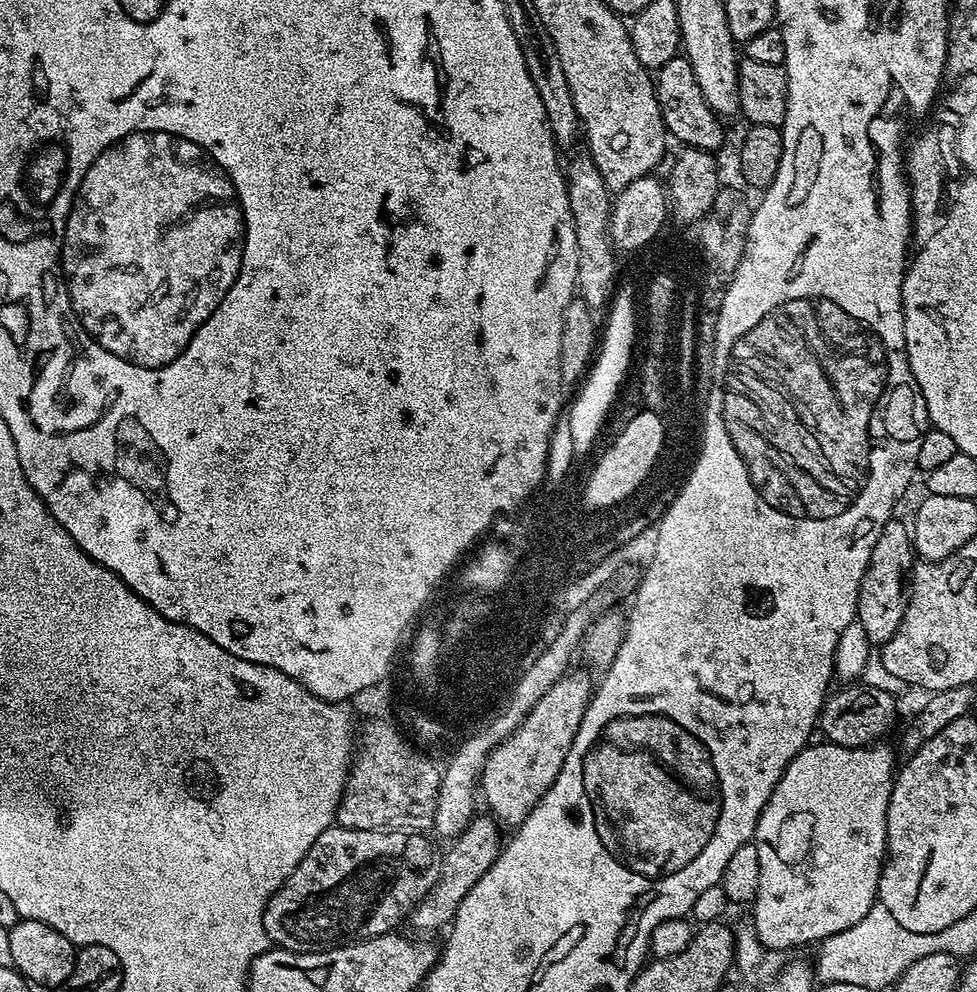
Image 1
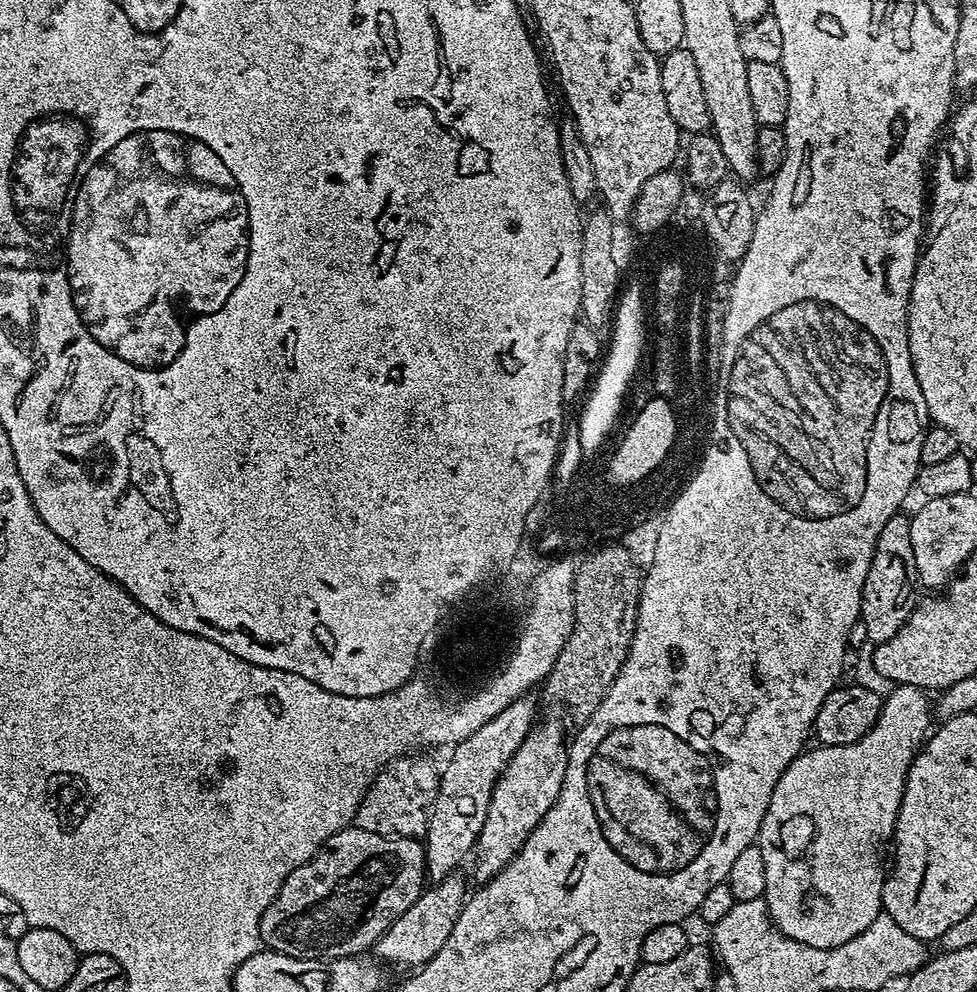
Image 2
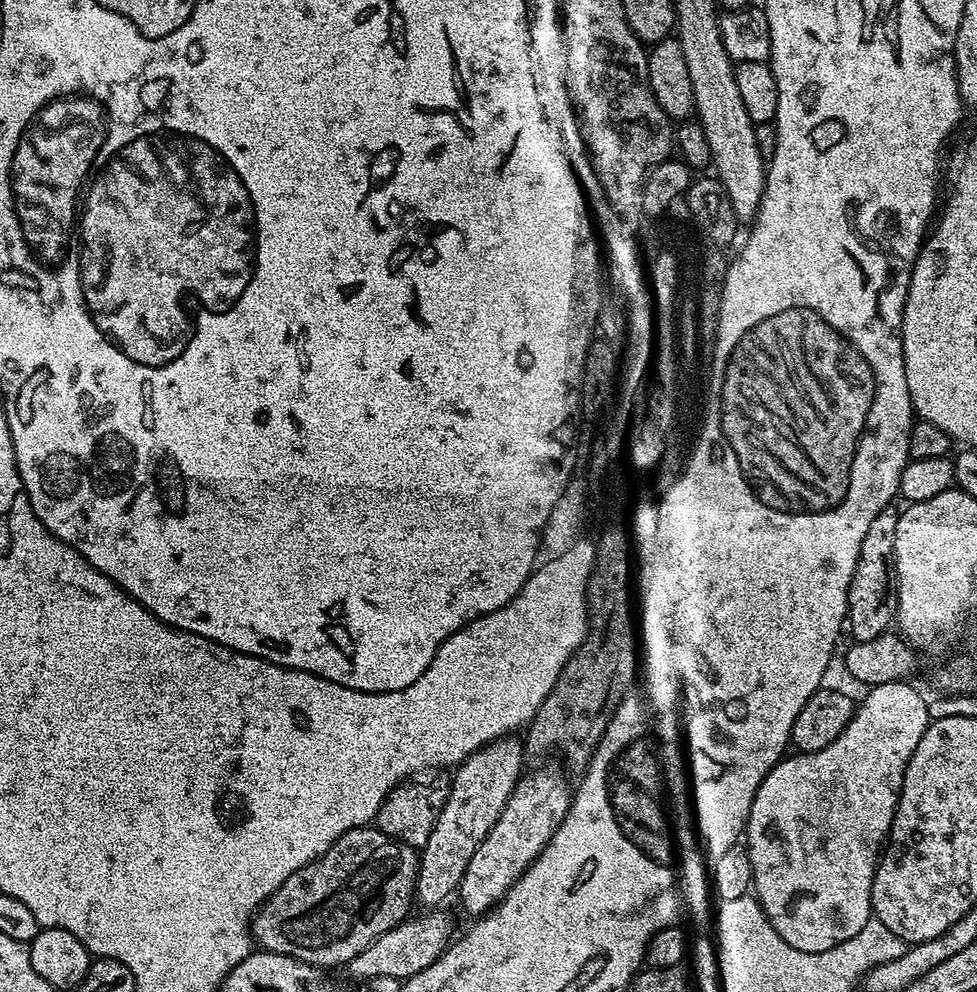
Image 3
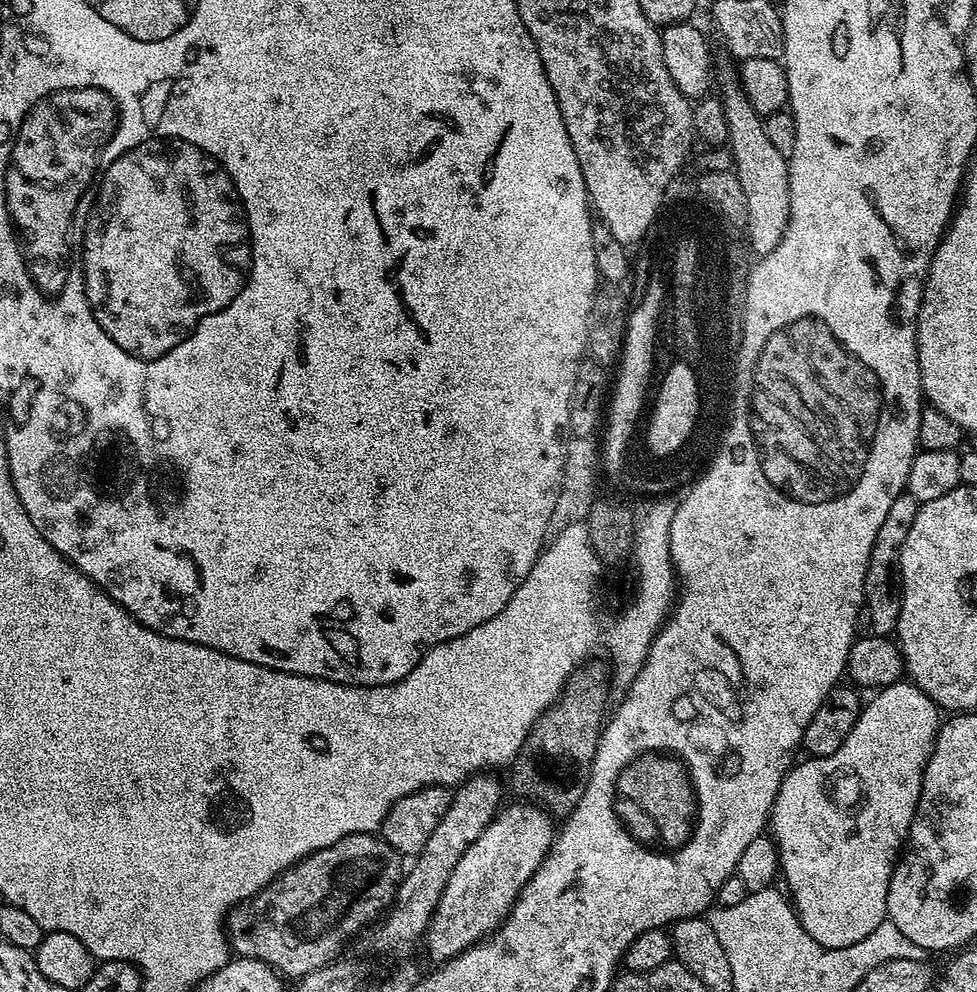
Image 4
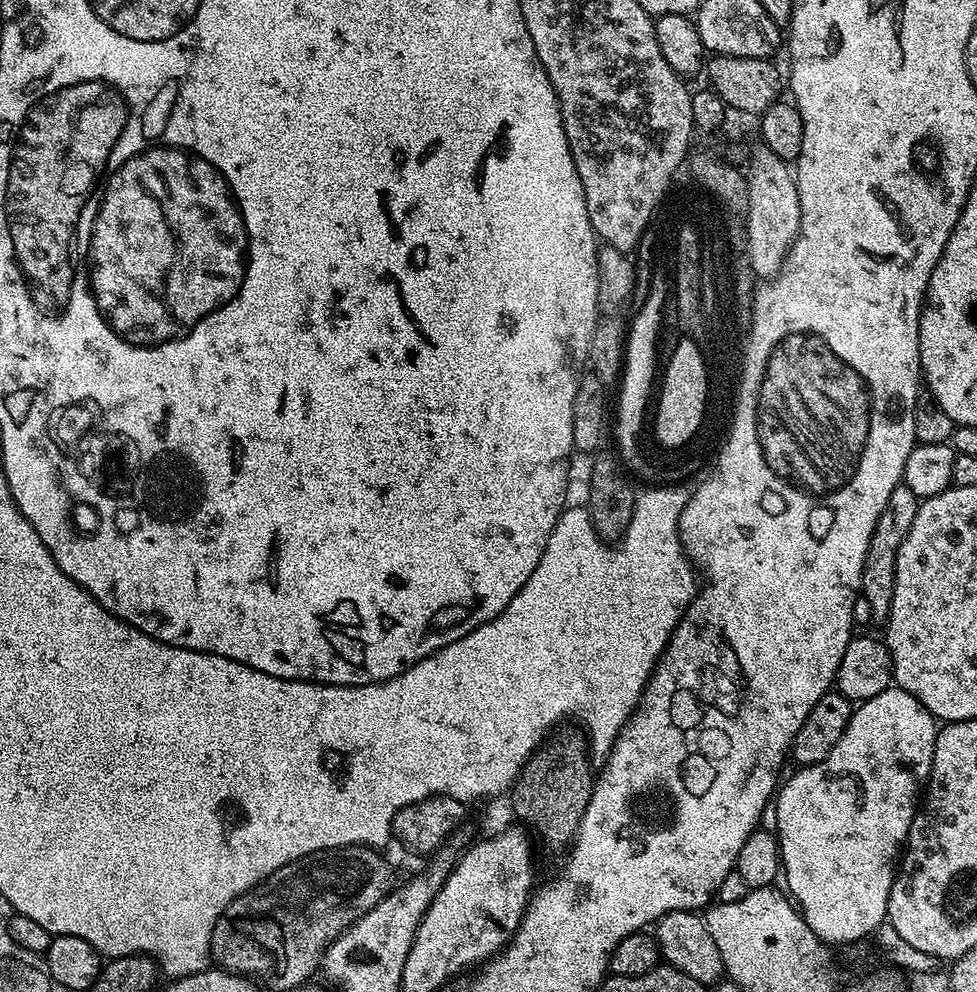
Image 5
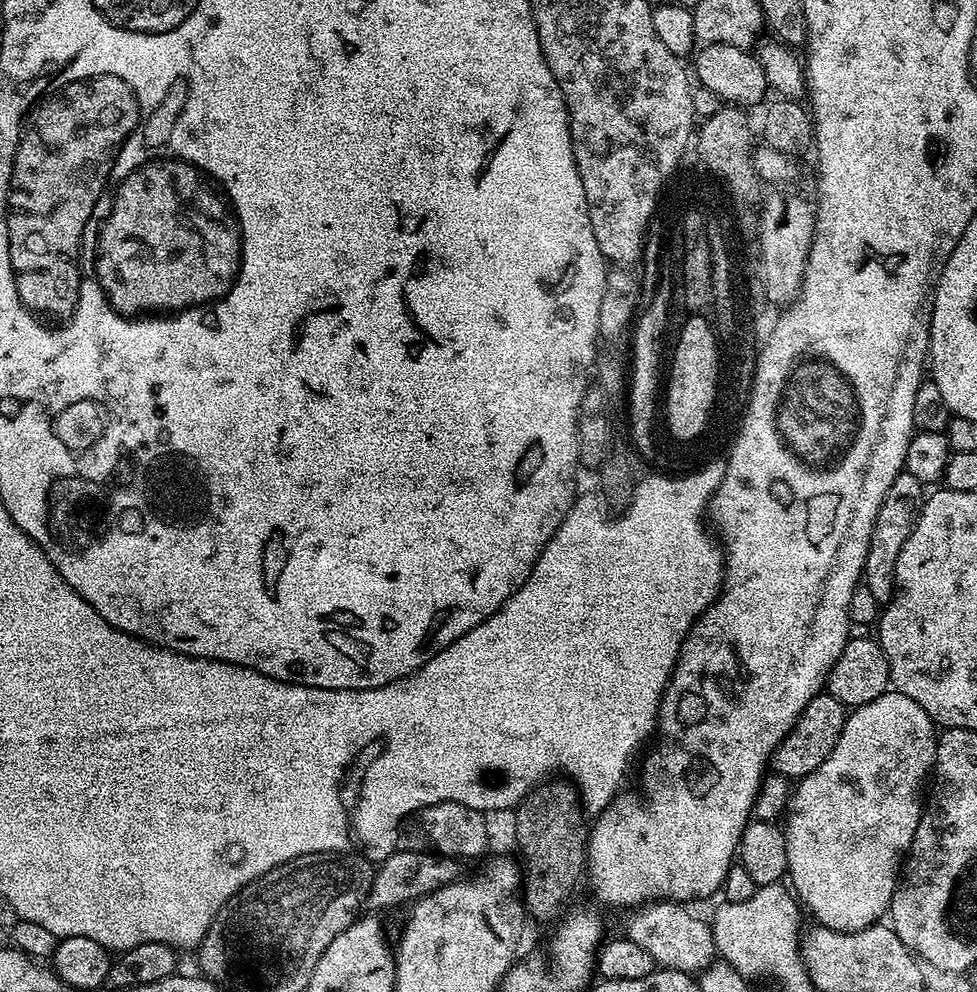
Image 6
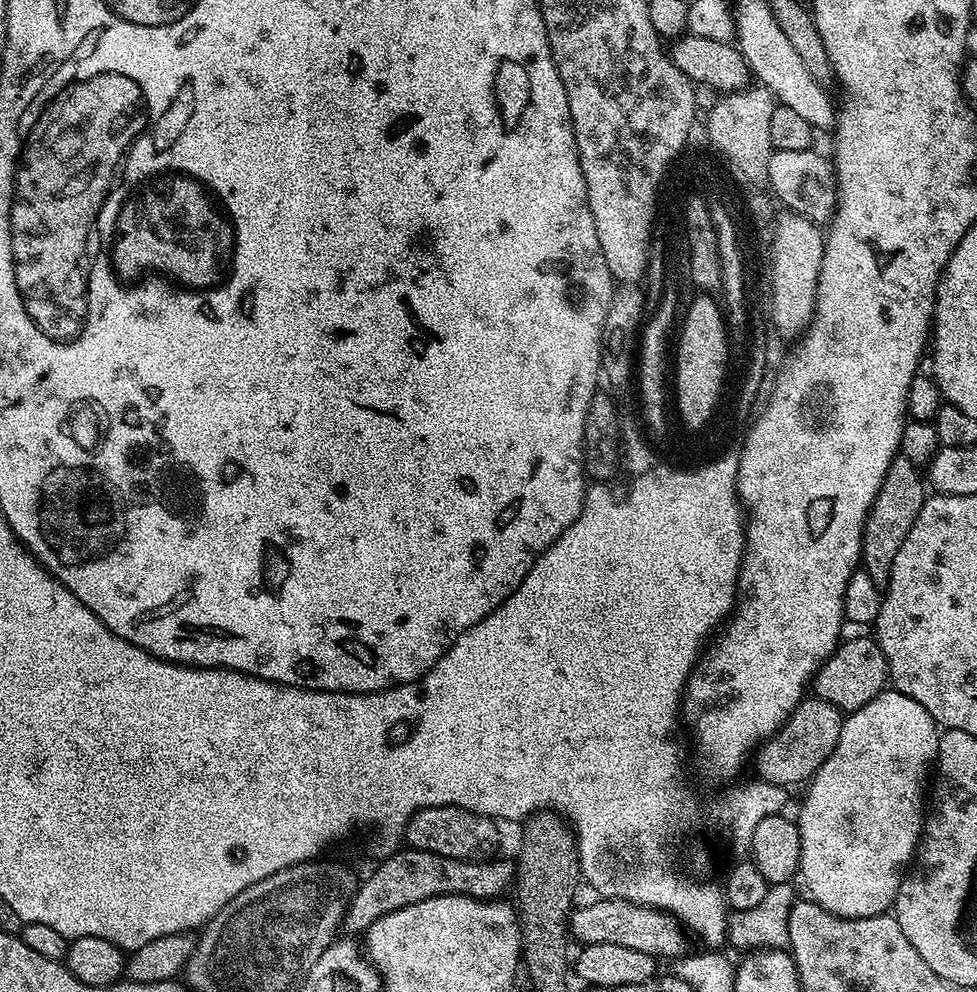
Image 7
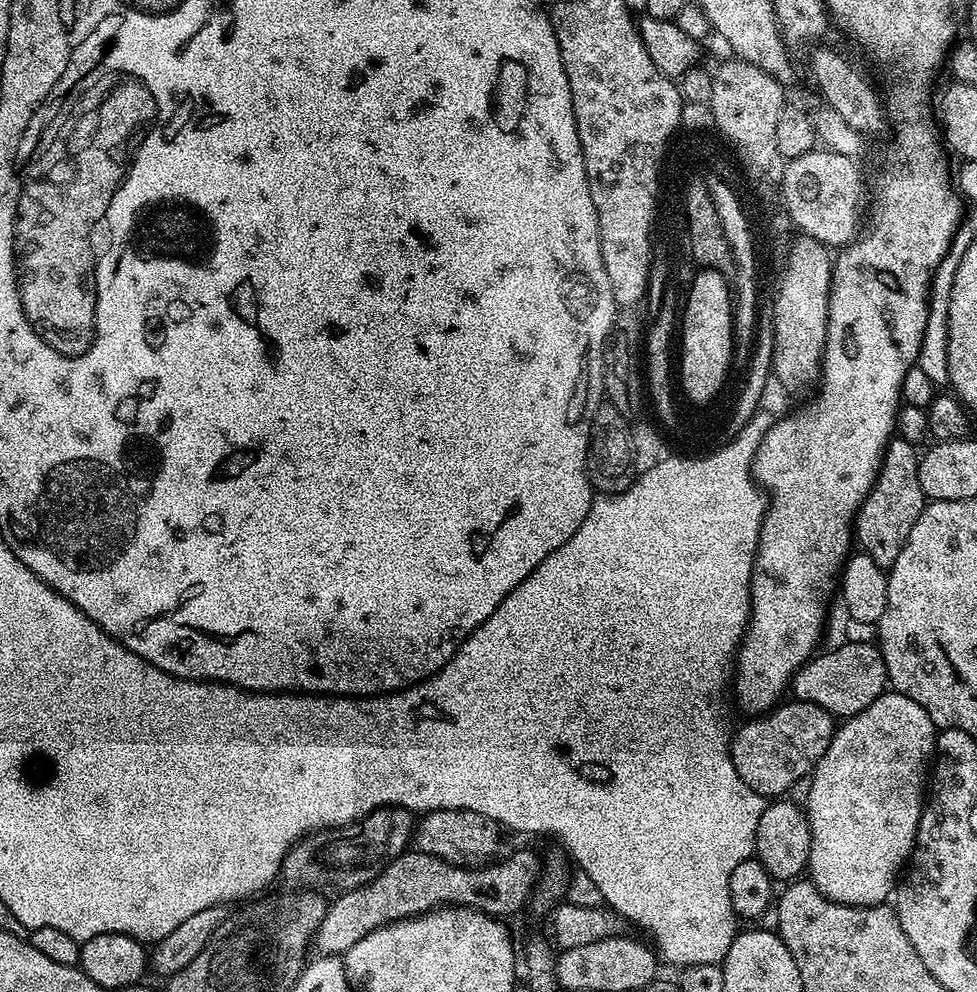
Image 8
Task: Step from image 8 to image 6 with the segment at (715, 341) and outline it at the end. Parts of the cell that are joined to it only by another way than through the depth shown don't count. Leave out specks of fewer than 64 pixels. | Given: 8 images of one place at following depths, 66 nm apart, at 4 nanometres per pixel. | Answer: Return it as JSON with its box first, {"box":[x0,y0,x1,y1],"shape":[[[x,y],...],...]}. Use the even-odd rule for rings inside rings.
{"box":[662,319,716,441],"shape":[[[696,319],[689,322],[684,333],[680,340],[678,362],[672,371],[669,401],[662,407],[662,420],[668,423],[669,437],[673,441],[703,430],[704,416],[708,416],[708,408],[712,405],[712,384],[716,384],[716,348],[712,348],[710,330]]]}

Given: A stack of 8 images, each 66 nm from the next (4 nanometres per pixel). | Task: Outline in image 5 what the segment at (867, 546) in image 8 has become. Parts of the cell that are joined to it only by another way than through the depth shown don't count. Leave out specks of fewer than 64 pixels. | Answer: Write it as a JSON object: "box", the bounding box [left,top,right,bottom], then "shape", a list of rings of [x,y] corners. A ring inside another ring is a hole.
{"box":[860,482,920,621],"shape":[[[902,482],[896,487],[894,494],[890,494],[890,502],[886,502],[886,510],[882,510],[882,514],[874,526],[874,534],[870,538],[870,546],[866,550],[866,562],[860,583],[862,596],[870,604],[873,621],[887,621],[892,609],[898,550],[902,550],[902,542],[906,542],[906,534],[910,534],[910,526],[914,522],[914,514],[918,514],[920,501],[920,497],[914,494],[914,490],[910,490]]]}

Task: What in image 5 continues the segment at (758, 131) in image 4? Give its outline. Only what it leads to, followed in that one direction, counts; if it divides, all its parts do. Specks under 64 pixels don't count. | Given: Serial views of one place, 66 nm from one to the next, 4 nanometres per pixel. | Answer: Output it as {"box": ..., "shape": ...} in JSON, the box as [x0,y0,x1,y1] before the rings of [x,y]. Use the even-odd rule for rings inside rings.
{"box":[752,146,802,272],"shape":[[[756,146],[756,160],[752,171],[752,256],[756,256],[756,268],[760,272],[772,272],[776,264],[781,264],[788,258],[788,252],[796,237],[800,235],[800,219],[802,210],[800,209],[800,199],[798,198],[798,186],[793,169],[782,158],[774,154],[771,149],[765,146]]]}

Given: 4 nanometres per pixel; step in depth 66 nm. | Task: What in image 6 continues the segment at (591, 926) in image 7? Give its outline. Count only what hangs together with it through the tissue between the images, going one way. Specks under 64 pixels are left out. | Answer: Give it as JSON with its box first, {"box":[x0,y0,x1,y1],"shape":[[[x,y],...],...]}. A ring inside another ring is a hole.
{"box":[623,900,717,974],"shape":[[[671,900],[649,902],[627,913],[623,935],[642,946],[660,968],[698,974],[715,962],[717,957],[711,925],[692,914],[683,903]]]}

